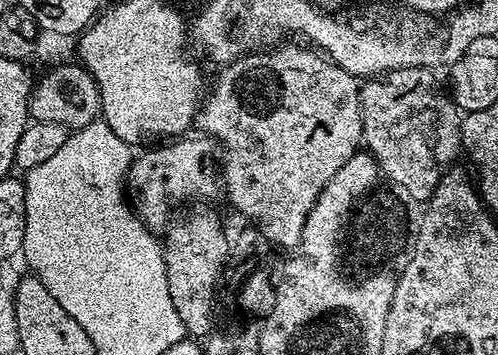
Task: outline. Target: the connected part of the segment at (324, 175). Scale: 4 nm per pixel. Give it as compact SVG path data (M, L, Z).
M280 43L277 44L275 47L268 47L265 48L263 51L257 51L254 53L245 53L242 57L237 57L225 64L223 66L224 69L221 71L220 74L216 77L216 82L211 82L210 85L210 92L205 96L201 106L200 106L200 112L196 114L196 119L194 122L195 128L199 130L203 136L211 139L217 146L220 145L222 148L225 149L224 153L224 166L221 164L218 169L219 176L222 178L222 193L225 193L226 196L228 196L228 201L230 204L233 205L234 208L237 209L238 212L241 213L244 217L249 217L252 221L257 221L258 224L260 224L260 227L258 227L259 232L263 234L265 237L268 236L270 240L273 241L276 245L285 245L286 248L295 250L297 246L299 246L300 240L302 239L302 227L306 223L306 215L310 215L310 207L314 207L314 203L318 199L318 195L322 191L322 187L326 187L326 183L330 183L330 178L333 177L334 174L338 172L338 170L345 165L345 163L352 158L352 156L355 153L361 152L362 149L362 142L364 140L364 136L362 135L362 111L360 110L360 86L361 82L357 80L357 78L354 78L350 76L348 72L346 72L345 69L342 67L338 67L334 64L334 62L328 60L327 57L324 56L323 53L317 51L315 48L309 47L307 44L304 43L296 43L300 45L288 45L289 43Z

